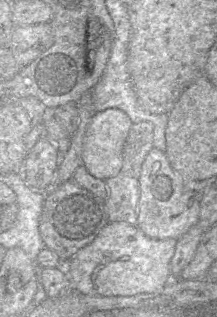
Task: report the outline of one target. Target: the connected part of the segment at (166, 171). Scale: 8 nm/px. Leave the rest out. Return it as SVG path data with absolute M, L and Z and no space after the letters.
M153 147L147 154L138 178L140 199L137 226L152 239L179 239L197 225L200 196L186 189L181 176L171 167L166 153Z

